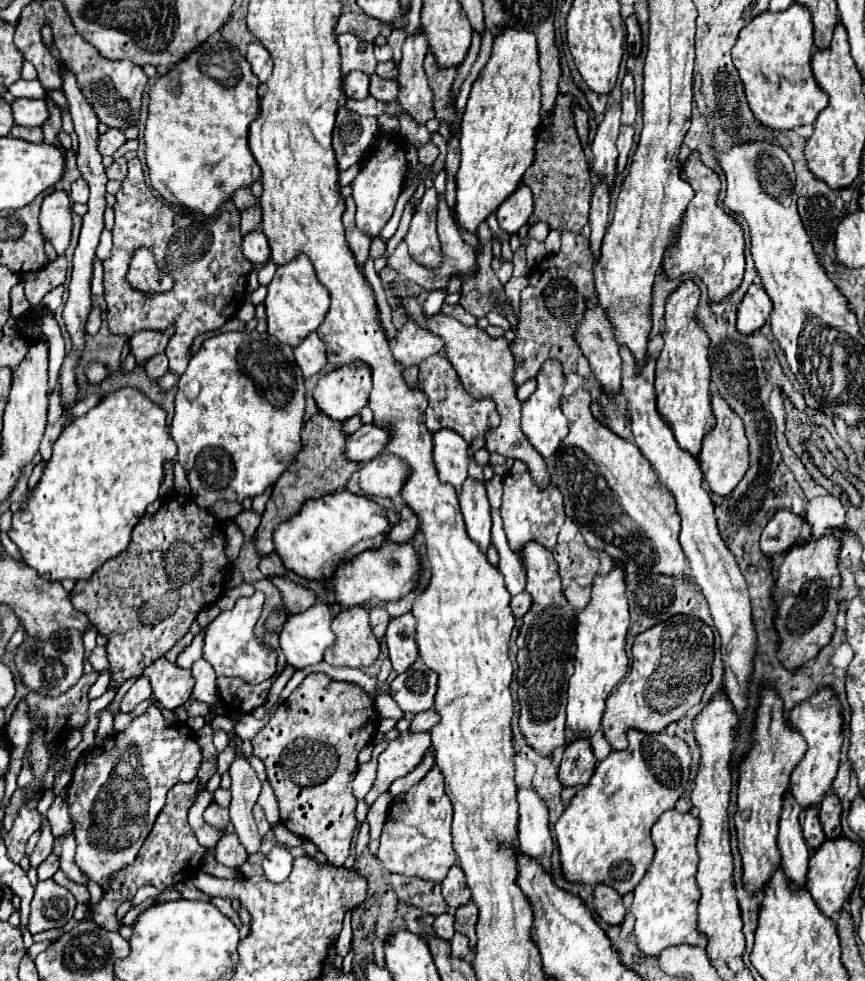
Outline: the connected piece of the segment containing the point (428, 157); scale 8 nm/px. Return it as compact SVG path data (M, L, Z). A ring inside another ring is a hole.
M428 141L426 145L422 145L418 149L418 159L420 159L420 163L424 167L432 167L432 163L436 161L436 157L438 157L438 147L432 141Z

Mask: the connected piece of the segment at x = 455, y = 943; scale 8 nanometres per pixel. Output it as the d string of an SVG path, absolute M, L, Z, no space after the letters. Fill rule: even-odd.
M454 933L452 941L450 941L450 947L452 947L452 955L458 957L458 959L466 959L470 955L468 939L462 933Z

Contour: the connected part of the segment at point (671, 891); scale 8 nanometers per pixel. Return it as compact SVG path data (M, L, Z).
M676 809L662 813L658 823L652 827L656 853L644 879L634 889L634 901L630 905L630 911L636 917L634 935L638 941L638 949L646 955L658 955L662 949L682 943L696 947L706 945L706 937L700 935L696 927L698 921L696 907L700 901L700 887L696 883L698 829L700 829L698 817L694 817L692 813L678 813Z

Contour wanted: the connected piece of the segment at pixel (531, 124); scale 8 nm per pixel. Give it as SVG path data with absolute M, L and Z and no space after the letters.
M516 29L494 37L490 61L472 85L460 127L460 169L456 173L454 211L458 227L464 231L476 233L498 209L496 219L500 229L508 235L516 235L532 215L532 191L526 185L520 185L520 181L526 169L534 163L534 145L542 123L540 97L536 37Z

